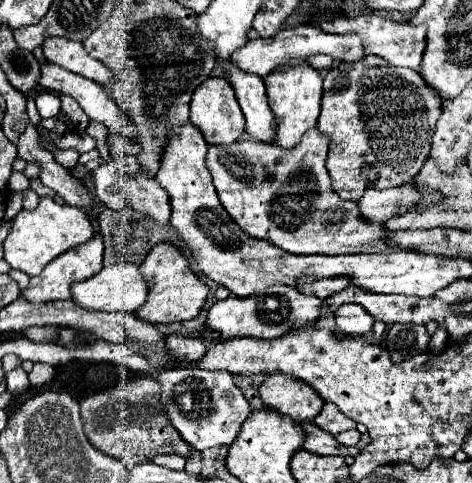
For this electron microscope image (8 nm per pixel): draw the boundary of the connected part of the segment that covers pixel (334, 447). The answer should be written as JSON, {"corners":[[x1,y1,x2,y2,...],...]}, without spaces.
{"corners":[[305,423,303,427,307,431,303,449,307,449,309,453,315,453,315,455,339,455,339,457,347,457,347,455,355,457,359,453,357,447,341,445,331,433,325,433,323,429,317,429,313,423]]}

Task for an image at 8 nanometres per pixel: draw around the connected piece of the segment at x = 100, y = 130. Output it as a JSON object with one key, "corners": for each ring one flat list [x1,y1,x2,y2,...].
{"corners":[[90,121,85,132,95,138,96,149,98,150,100,157,103,158,102,163,105,163,109,158,109,152,105,145,105,139,108,135,107,128,101,123]]}

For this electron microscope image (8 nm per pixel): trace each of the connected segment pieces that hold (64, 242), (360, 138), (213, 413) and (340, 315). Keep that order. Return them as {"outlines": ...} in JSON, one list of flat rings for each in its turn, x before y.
{"outlines":[[[41,197,41,203,33,211,19,211,13,219,13,227,9,237,5,239,5,261,29,277,35,277,43,271,43,267,59,257,61,253,87,243,95,235,91,219,79,209,71,205,59,205,49,197]],[[365,57,355,63,335,63,325,77,321,115,317,121,319,133,329,137,327,171,331,175,335,193,347,201,359,201,365,189,389,189,409,183,421,171,429,155,439,115,441,99,419,73,389,65,379,57]],[[169,369,157,375,161,383,161,397,171,423,179,435,195,449,205,451,209,447,231,445,243,421,251,413,249,401,243,397,241,389,233,383,231,373,211,373,203,369]],[[341,305,335,311,335,323,349,337,361,337,373,331,373,317,361,305]]]}

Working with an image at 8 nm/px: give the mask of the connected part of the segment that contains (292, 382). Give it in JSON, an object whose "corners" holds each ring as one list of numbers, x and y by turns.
{"corners":[[285,373,267,375,259,387,263,403,295,421,313,421,321,411,323,399,307,383]]}

